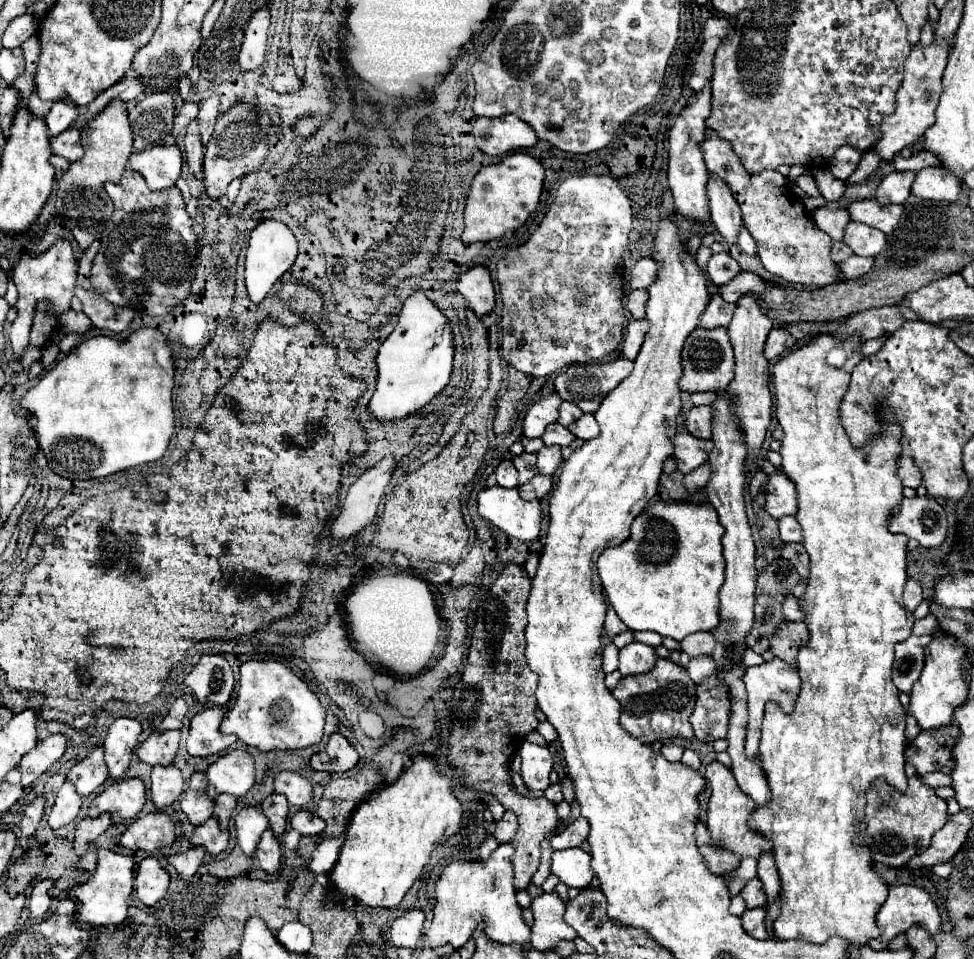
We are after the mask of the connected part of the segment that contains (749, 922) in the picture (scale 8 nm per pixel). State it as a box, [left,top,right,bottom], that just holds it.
[742,908,774,940]

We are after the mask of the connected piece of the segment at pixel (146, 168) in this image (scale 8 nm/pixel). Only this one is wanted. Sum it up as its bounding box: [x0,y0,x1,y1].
[128,144,182,190]

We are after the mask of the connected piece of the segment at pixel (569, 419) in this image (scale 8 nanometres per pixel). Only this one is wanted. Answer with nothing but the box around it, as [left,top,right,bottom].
[558,402,582,426]

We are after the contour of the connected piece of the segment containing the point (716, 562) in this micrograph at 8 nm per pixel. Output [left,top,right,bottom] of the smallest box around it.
[598,502,726,640]

